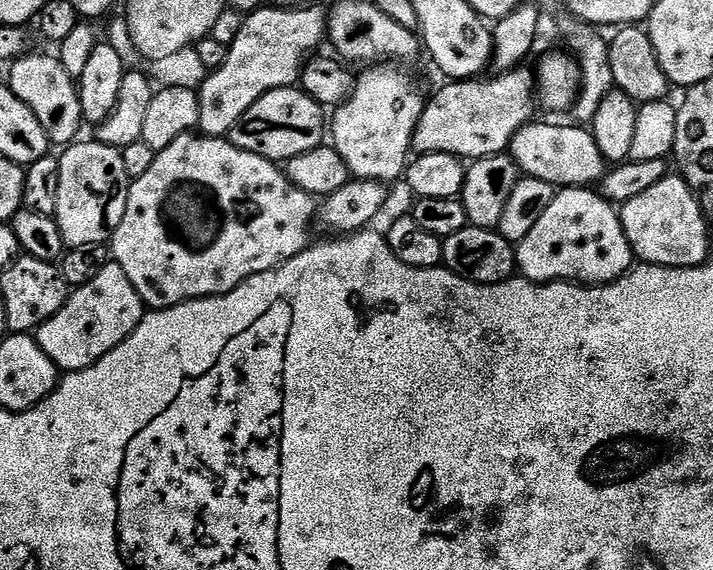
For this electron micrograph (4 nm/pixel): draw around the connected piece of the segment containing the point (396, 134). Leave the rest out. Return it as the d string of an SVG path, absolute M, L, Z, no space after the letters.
M381 62L363 69L361 76L355 77L352 95L339 105L330 116L330 144L346 162L349 173L357 180L379 180L389 182L405 175L406 165L412 152L412 135L418 118L422 114L426 100L420 97L416 84L403 72L403 67Z

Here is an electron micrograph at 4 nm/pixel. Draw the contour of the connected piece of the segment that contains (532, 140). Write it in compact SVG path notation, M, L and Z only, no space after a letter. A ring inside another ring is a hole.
M539 124L522 126L514 134L510 145L512 161L524 176L533 176L542 182L550 182L557 189L596 186L604 179L606 161L598 150L591 131L584 126L571 128L568 124Z

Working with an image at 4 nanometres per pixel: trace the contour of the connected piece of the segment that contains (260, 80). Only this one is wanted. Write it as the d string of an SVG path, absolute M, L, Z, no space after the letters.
M260 6L255 11L247 13L243 17L243 24L234 42L228 46L226 62L218 69L209 71L208 76L203 77L198 88L200 98L200 127L199 131L206 136L227 137L232 127L266 94L270 94L279 88L293 87L299 81L301 72L304 71L306 61L317 51L316 48L326 36L326 12L322 7L315 8L277 8L275 6Z

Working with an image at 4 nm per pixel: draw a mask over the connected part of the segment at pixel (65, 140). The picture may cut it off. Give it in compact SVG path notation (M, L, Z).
M25 54L18 60L11 61L6 77L6 83L12 89L12 93L30 110L34 110L34 118L42 122L42 130L46 130L49 141L53 145L67 146L77 139L80 132L80 124L85 123L80 105L80 89L77 81L65 70L62 62L55 55L32 56Z

